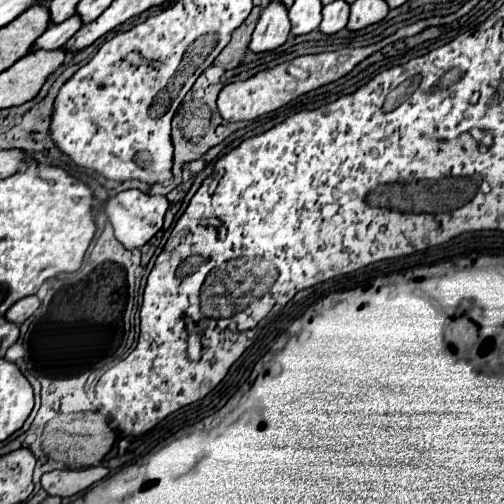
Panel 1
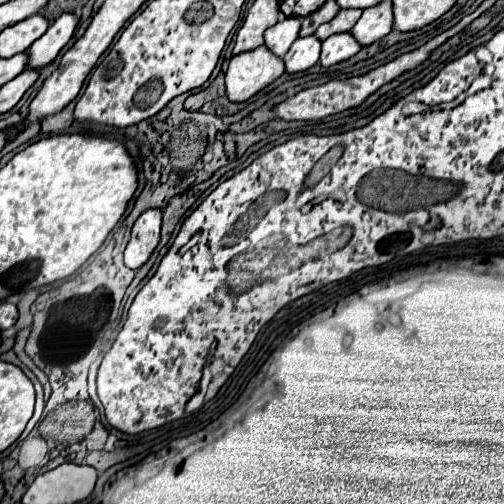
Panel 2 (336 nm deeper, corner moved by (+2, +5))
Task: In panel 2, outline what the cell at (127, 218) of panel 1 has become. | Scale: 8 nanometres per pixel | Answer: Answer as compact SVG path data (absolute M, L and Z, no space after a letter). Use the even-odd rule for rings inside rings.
M149 208L135 220L129 244L125 248L125 264L129 268L137 270L141 264L147 262L147 258L155 250L159 242L161 214L163 214L161 208Z

